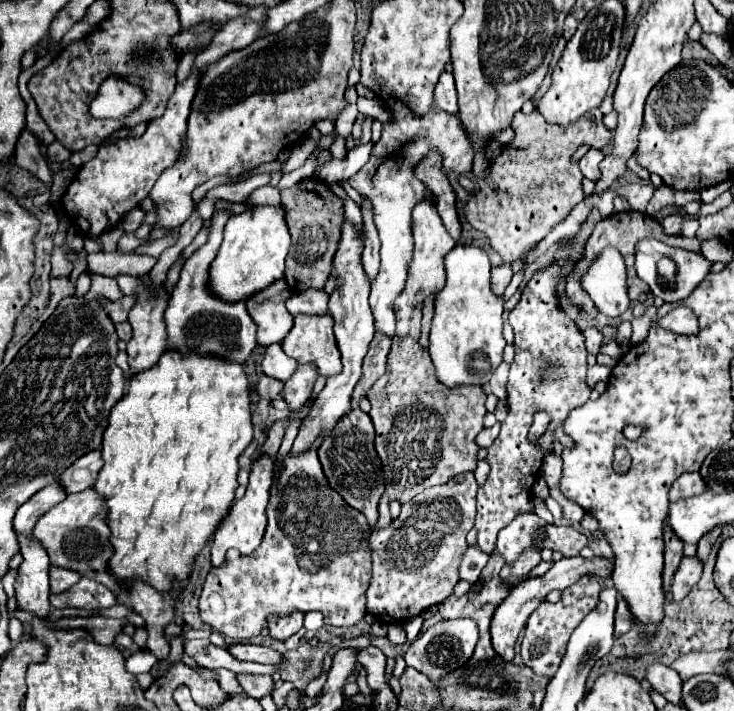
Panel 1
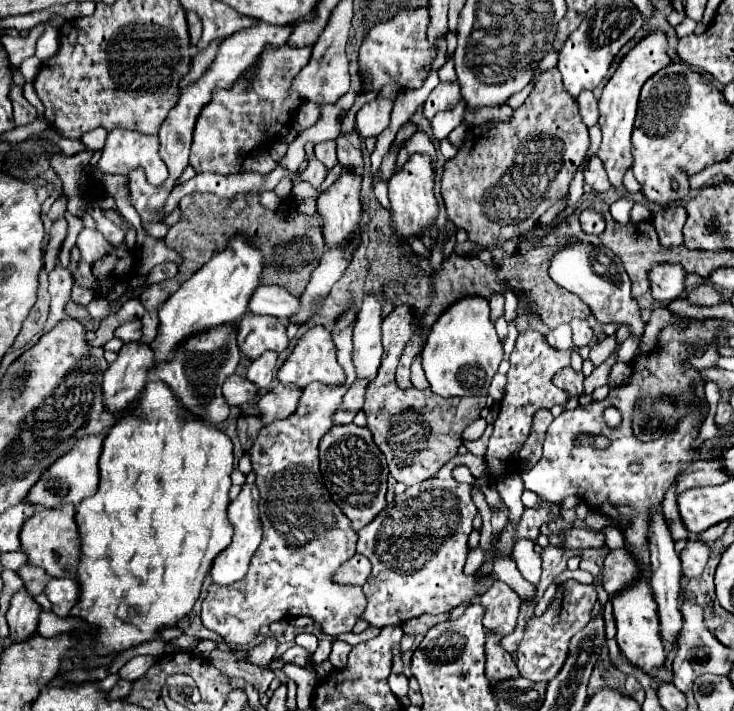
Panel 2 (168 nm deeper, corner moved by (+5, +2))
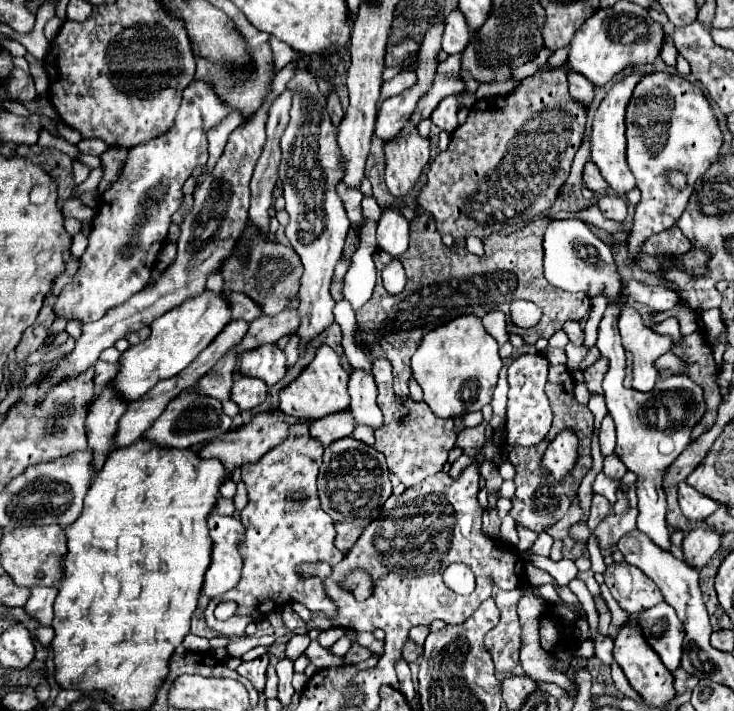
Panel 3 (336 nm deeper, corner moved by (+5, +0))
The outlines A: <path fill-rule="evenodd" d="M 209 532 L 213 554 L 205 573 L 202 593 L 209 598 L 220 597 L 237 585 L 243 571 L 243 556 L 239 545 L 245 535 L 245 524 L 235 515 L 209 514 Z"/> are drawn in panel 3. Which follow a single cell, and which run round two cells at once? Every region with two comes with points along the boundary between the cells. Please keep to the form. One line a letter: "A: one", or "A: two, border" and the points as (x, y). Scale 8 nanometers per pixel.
A: one

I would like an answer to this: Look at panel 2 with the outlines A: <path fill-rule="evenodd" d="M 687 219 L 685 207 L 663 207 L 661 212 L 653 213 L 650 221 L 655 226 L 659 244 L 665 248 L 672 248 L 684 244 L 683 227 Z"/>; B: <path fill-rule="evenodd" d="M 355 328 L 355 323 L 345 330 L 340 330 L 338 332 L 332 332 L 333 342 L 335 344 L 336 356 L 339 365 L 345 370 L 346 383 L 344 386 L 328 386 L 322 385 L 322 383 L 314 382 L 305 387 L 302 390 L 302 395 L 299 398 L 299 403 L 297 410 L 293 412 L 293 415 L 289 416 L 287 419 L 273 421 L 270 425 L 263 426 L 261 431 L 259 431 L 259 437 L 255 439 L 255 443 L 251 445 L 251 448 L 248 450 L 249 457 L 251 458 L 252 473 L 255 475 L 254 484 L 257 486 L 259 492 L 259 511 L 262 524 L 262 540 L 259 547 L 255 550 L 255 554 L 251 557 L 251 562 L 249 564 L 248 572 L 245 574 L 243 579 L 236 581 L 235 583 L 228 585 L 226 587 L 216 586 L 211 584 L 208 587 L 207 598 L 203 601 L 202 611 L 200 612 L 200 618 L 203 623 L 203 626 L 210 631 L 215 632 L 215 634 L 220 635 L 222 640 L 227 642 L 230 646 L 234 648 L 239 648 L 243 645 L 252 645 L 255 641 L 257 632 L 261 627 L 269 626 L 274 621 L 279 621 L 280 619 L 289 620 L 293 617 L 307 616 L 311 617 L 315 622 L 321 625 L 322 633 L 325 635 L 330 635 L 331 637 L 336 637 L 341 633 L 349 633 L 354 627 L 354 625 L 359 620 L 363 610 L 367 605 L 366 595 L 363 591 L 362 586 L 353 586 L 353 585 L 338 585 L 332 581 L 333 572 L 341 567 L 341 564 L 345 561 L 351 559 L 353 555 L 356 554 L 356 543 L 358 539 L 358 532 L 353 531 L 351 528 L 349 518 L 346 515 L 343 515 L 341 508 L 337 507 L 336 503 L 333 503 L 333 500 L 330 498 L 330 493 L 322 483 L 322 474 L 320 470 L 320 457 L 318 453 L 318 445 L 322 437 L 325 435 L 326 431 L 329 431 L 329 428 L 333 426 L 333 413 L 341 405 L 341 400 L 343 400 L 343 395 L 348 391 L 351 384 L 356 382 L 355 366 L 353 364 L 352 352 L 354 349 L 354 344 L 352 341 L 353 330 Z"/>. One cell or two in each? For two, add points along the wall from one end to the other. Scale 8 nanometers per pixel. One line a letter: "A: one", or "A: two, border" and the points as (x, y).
A: one
B: one

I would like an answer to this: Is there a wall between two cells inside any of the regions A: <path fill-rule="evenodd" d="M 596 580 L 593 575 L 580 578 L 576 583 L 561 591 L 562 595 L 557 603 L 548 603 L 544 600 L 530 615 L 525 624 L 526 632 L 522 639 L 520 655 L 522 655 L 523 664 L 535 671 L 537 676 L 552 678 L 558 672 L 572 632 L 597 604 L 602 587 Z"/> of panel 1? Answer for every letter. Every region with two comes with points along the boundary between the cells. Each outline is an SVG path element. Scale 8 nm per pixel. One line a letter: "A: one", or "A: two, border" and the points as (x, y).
A: one

